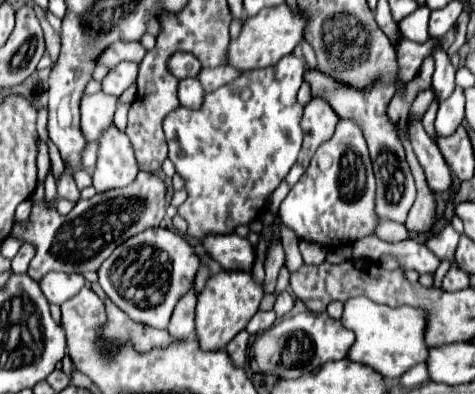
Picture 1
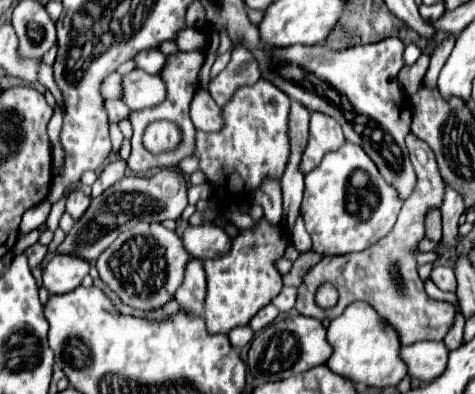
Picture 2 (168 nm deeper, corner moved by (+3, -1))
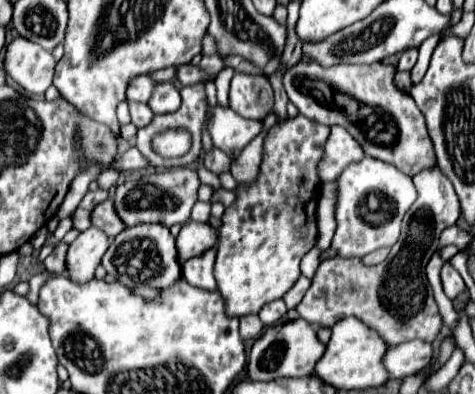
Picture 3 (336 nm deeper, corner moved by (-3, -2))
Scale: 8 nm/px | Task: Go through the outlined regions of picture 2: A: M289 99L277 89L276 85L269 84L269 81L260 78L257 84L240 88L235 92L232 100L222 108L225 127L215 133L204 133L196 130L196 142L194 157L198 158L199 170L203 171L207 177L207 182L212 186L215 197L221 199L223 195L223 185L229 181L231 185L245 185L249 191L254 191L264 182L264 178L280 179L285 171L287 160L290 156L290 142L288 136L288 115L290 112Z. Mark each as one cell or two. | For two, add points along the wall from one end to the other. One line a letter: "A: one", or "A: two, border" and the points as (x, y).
A: one

